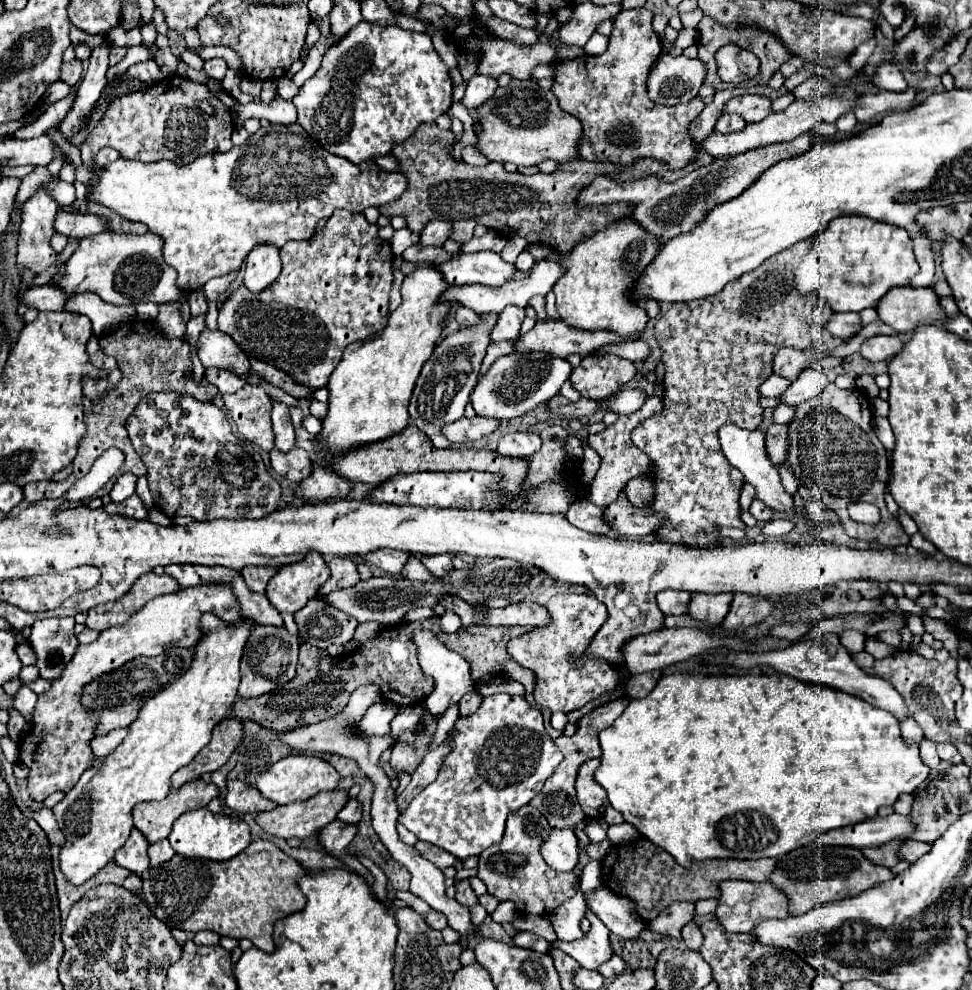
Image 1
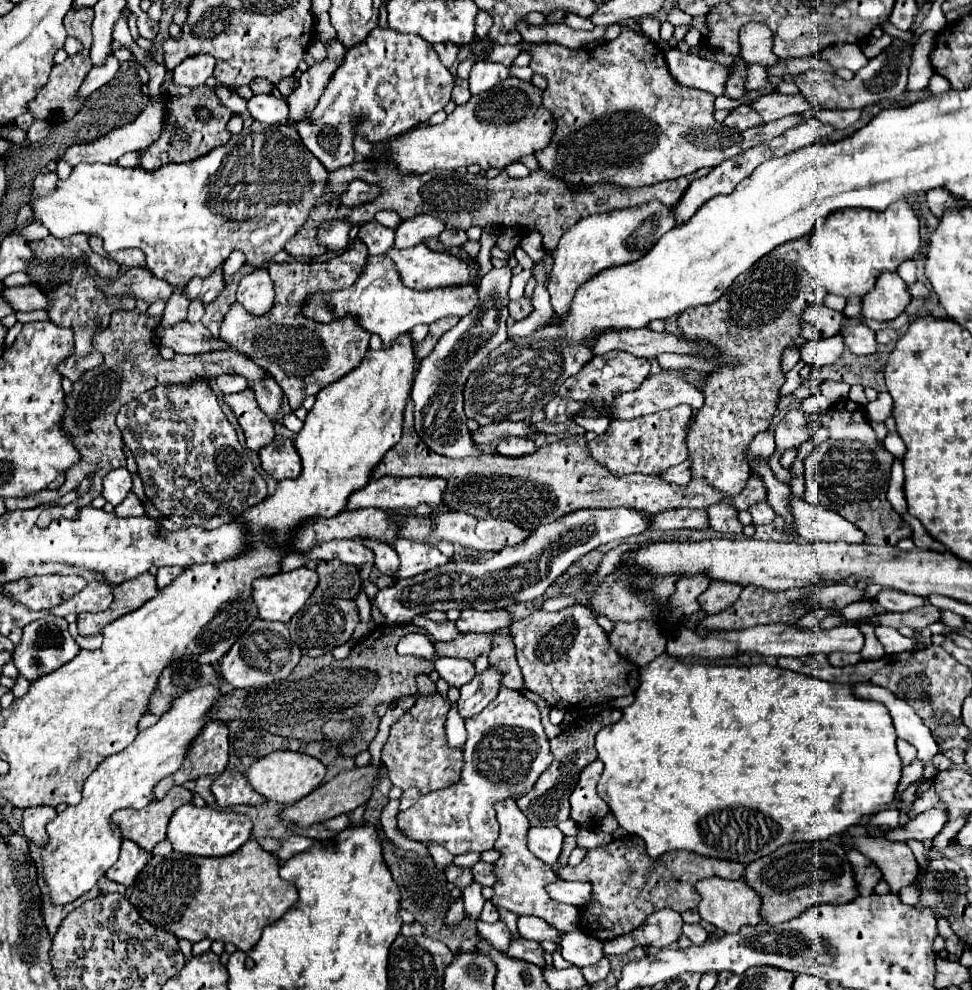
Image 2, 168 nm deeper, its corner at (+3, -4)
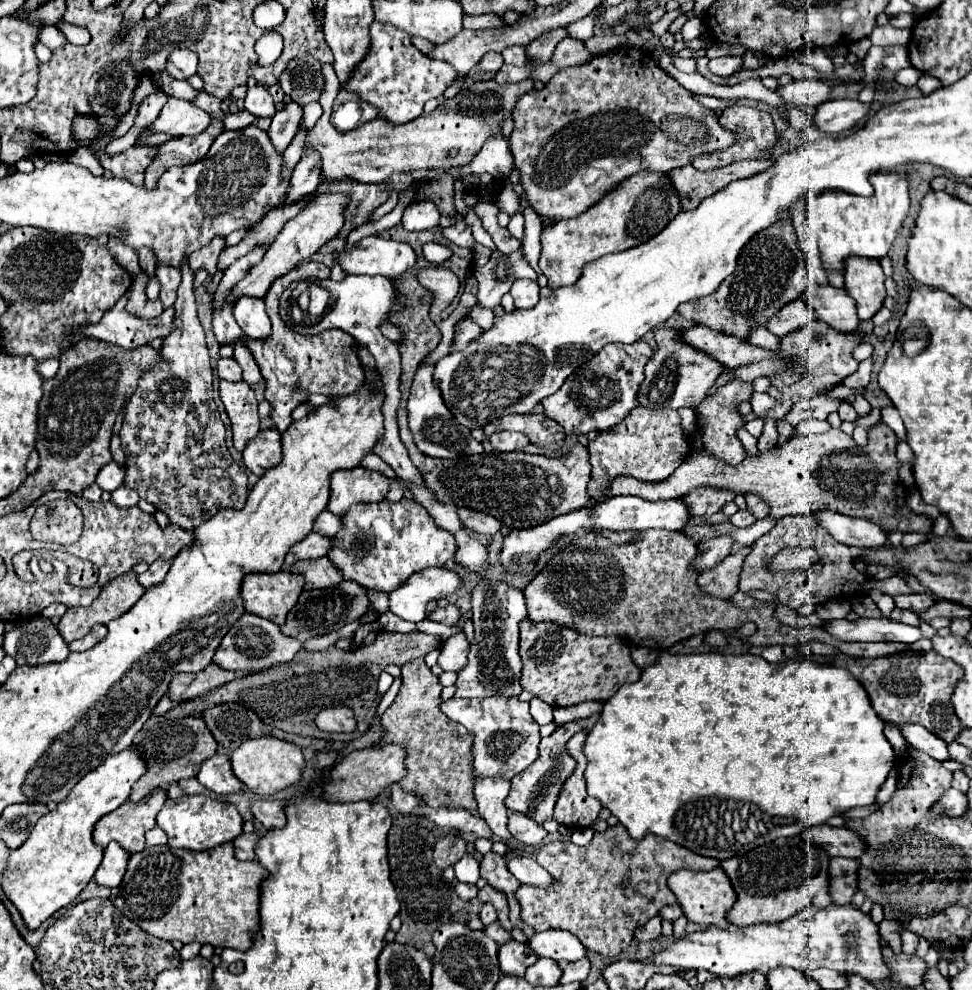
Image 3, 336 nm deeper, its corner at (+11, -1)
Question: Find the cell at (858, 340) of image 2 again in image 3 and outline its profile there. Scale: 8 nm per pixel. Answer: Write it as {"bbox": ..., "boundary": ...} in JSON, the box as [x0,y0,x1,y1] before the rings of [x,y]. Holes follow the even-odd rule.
{"bbox":[803,284,861,334],"boundary":[[[811,284],[803,296],[809,302],[813,314],[817,314],[817,318],[829,324],[833,330],[843,334],[853,334],[859,330],[861,320],[857,316],[855,302],[847,296],[845,290]]]}

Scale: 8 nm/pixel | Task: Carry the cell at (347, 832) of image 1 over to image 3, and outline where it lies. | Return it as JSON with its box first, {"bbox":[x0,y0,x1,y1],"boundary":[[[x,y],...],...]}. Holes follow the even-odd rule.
{"bbox":[233,834,261,860],"boundary":[[[241,834],[233,840],[235,854],[239,860],[255,860],[255,846],[261,840],[259,834]]]}

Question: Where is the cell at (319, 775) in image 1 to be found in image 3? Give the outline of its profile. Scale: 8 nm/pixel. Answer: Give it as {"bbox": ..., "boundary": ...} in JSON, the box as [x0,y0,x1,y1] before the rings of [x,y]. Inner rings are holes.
{"bbox":[231,738,305,796],"boundary":[[[255,738],[255,740],[245,740],[233,754],[231,754],[231,768],[233,774],[255,794],[259,796],[273,796],[279,790],[293,786],[301,780],[305,766],[305,758],[301,748],[287,740],[279,738]]]}

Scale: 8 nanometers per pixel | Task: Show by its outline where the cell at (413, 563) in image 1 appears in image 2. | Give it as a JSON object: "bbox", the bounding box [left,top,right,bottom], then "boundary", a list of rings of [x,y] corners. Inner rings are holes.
{"bbox":[361,541,399,577],"boundary":[[[361,541],[367,549],[373,549],[373,553],[375,553],[375,567],[383,573],[383,575],[387,575],[387,577],[391,577],[395,571],[397,571],[397,567],[399,567],[399,559],[397,559],[397,553],[389,547],[389,545],[377,545],[375,541]]]}

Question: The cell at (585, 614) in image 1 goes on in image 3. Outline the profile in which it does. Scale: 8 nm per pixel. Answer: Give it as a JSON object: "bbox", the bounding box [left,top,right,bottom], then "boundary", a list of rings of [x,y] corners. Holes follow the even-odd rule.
{"bbox":[519,622,641,706],"boundary":[[[519,622],[521,628],[521,688],[543,702],[557,706],[575,706],[587,700],[607,702],[623,684],[637,682],[641,668],[631,660],[631,650],[617,636],[589,636],[559,622]]]}

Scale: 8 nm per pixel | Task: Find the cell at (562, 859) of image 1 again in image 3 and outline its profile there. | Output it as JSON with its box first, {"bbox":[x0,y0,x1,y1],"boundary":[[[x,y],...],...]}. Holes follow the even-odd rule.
{"bbox":[509,812,547,846],"boundary":[[[517,812],[509,814],[509,832],[513,834],[515,840],[527,846],[539,846],[547,838],[547,830],[539,822],[533,822],[525,814]]]}

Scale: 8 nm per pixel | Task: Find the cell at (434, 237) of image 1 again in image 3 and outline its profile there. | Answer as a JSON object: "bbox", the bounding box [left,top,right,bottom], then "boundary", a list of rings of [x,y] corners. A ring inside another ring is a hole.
{"bbox":[443,220,475,248],"boundary":[[[461,220],[461,222],[453,224],[453,226],[443,228],[443,236],[445,236],[449,242],[453,242],[453,244],[457,244],[457,246],[461,246],[461,248],[473,248],[473,244],[475,244],[475,240],[473,240],[473,236],[471,236],[471,230],[467,228],[465,220]]]}

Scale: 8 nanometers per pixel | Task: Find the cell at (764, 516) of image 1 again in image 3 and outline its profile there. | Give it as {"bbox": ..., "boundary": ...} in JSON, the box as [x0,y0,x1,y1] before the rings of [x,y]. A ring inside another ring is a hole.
{"bbox":[745,496,769,520],"boundary":[[[745,496],[747,498],[747,510],[757,518],[757,520],[763,520],[763,518],[767,518],[767,514],[769,514],[769,506],[765,506],[765,502],[761,502],[761,498],[757,498],[757,496]]]}

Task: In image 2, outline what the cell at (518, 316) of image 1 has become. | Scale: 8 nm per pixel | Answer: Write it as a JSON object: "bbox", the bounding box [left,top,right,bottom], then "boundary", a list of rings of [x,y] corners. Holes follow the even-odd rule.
{"bbox":[509,297,533,321],"boundary":[[[521,297],[521,299],[509,303],[509,315],[511,315],[515,321],[527,317],[531,311],[533,311],[533,305],[531,305],[531,299],[529,299],[529,297]]]}

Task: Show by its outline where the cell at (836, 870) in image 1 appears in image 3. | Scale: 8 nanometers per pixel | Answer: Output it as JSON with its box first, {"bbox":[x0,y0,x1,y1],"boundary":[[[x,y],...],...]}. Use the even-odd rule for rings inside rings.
{"bbox":[721,836,831,926],"boundary":[[[793,836],[793,838],[777,838],[765,846],[759,846],[757,850],[751,850],[745,856],[729,858],[721,862],[721,868],[729,876],[733,890],[737,892],[737,902],[733,910],[729,912],[729,922],[737,926],[751,926],[759,922],[781,922],[799,910],[803,910],[809,904],[815,906],[829,906],[831,896],[829,896],[829,860],[831,856],[817,844],[809,842],[805,836]]]}

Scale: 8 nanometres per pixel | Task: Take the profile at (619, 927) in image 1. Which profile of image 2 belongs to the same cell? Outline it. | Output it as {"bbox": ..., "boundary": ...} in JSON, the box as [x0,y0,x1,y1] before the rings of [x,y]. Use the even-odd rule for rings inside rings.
{"bbox":[545,881,591,907],"boundary":[[[555,881],[549,883],[545,891],[553,901],[563,901],[575,907],[583,907],[591,899],[591,885],[579,881]]]}

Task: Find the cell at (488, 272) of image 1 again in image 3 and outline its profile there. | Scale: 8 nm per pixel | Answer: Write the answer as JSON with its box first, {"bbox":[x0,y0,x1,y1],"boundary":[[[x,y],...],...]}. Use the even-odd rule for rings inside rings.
{"bbox":[337,236,417,278],"boundary":[[[369,236],[357,242],[351,250],[341,250],[337,262],[347,274],[381,274],[401,278],[417,264],[415,250],[405,242]]]}

